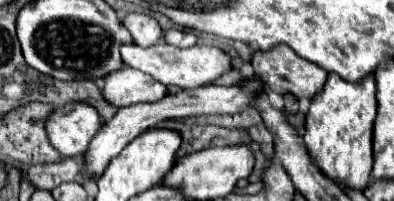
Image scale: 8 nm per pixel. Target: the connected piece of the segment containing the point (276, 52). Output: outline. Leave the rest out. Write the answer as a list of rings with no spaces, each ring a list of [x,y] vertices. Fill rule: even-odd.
[[[278,44],[268,52],[256,52],[252,58],[252,66],[256,70],[256,76],[260,76],[260,80],[266,84],[268,90],[274,90],[282,96],[292,94],[298,100],[312,100],[318,92],[322,92],[328,78],[328,72],[320,70],[316,64],[308,60],[302,60],[292,52],[292,48],[286,48],[284,44]]]

